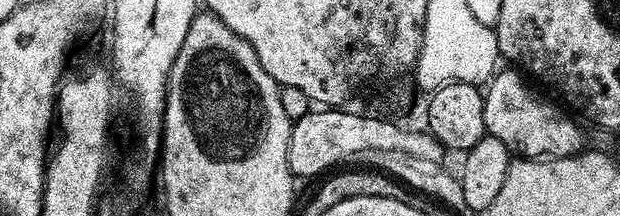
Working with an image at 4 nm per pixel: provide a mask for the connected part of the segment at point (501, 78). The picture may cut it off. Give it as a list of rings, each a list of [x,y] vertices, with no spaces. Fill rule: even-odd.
[[[506,67],[503,73],[498,73],[490,81],[490,86],[484,89],[484,123],[486,132],[491,137],[500,139],[518,157],[533,157],[535,159],[549,159],[551,157],[573,157],[583,152],[582,129],[569,117],[569,112],[561,113],[550,101],[537,97],[526,86],[527,78],[521,72]]]

